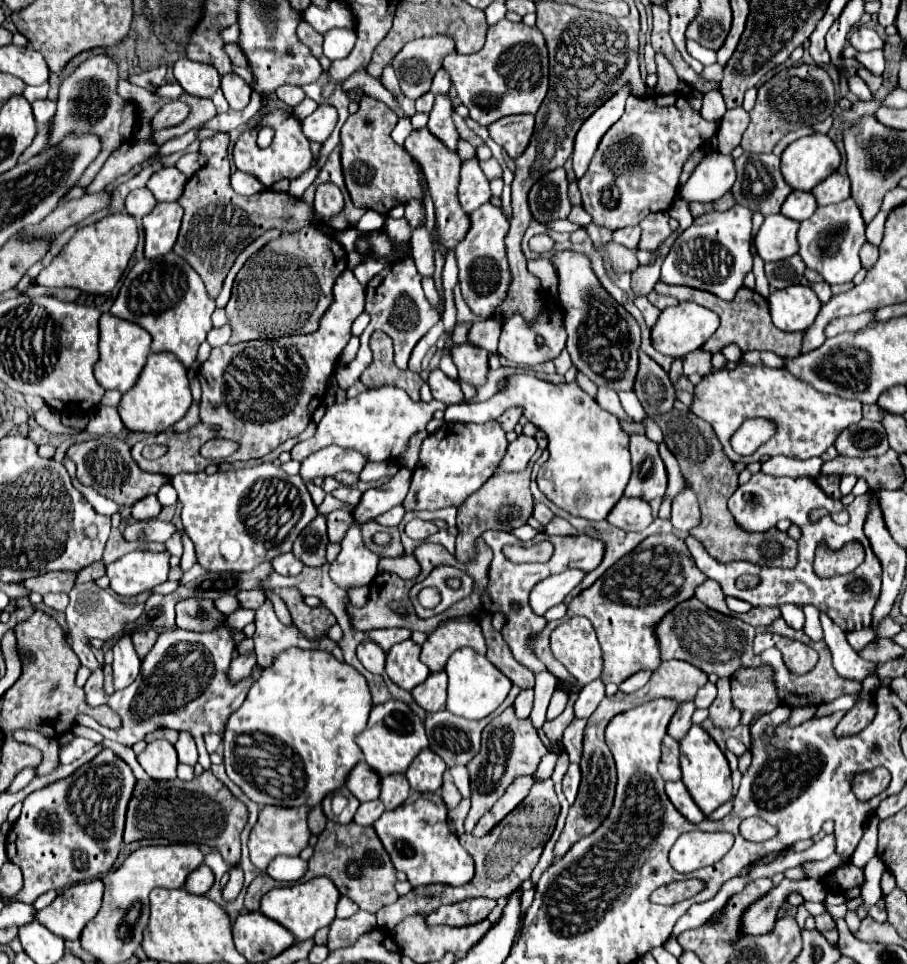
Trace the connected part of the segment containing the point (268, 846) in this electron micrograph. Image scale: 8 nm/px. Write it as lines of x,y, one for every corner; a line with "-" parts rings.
274,805
262,807
258,815
258,823
254,825
250,833
250,841
248,841
252,865
264,871
268,863
278,855
286,855
286,857
300,855
300,851
308,845
308,839
310,839
306,815
308,815
308,807
274,807

